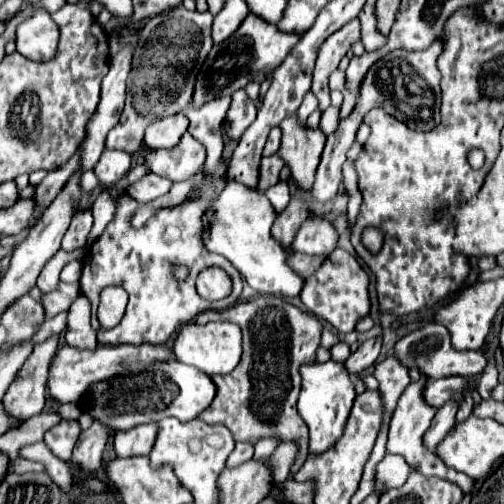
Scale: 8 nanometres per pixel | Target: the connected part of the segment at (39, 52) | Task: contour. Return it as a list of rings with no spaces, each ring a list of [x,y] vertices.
[[[35,10],[15,30],[17,52],[29,60],[45,62],[53,58],[59,42],[59,28],[47,10]]]

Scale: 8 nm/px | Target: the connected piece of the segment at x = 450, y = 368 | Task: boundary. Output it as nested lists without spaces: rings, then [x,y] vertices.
[[[427,324],[401,338],[395,346],[395,356],[401,358],[401,362],[405,362],[405,366],[409,368],[417,366],[421,374],[429,376],[431,380],[445,376],[467,376],[467,378],[477,376],[485,372],[485,366],[489,362],[483,352],[483,346],[479,350],[455,350],[451,346],[451,334],[441,324]]]

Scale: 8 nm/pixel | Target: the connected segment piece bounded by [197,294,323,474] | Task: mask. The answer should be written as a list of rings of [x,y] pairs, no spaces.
[[[255,296],[249,302],[237,302],[227,310],[207,310],[197,316],[197,324],[207,324],[211,320],[227,320],[241,326],[243,332],[243,356],[241,366],[229,374],[211,376],[217,386],[217,394],[209,408],[199,416],[207,424],[225,424],[235,442],[257,442],[263,436],[279,436],[289,440],[289,432],[295,432],[295,442],[299,444],[297,460],[291,474],[297,472],[307,458],[307,426],[297,412],[297,396],[301,390],[299,368],[303,364],[313,364],[317,360],[317,350],[321,346],[323,324],[287,302],[281,296]]]

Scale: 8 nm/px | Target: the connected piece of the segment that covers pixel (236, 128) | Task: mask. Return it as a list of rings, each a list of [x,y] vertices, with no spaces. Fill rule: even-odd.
[[[243,90],[235,92],[231,108],[225,118],[225,134],[231,140],[239,140],[245,128],[255,120],[255,114],[257,114],[255,102],[251,102]]]

